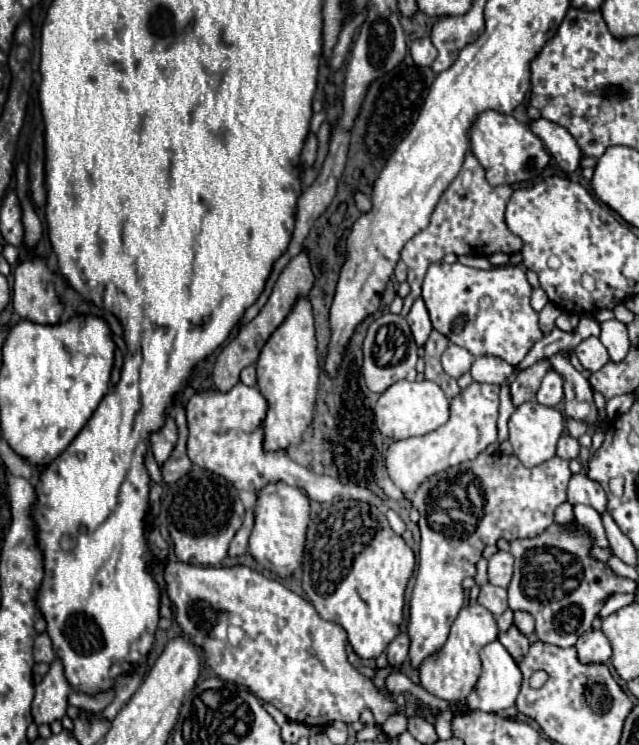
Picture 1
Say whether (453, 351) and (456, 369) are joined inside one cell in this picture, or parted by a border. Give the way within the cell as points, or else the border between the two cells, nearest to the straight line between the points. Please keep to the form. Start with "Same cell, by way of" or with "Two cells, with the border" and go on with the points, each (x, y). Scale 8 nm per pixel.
Same cell, by way of (456, 360)

